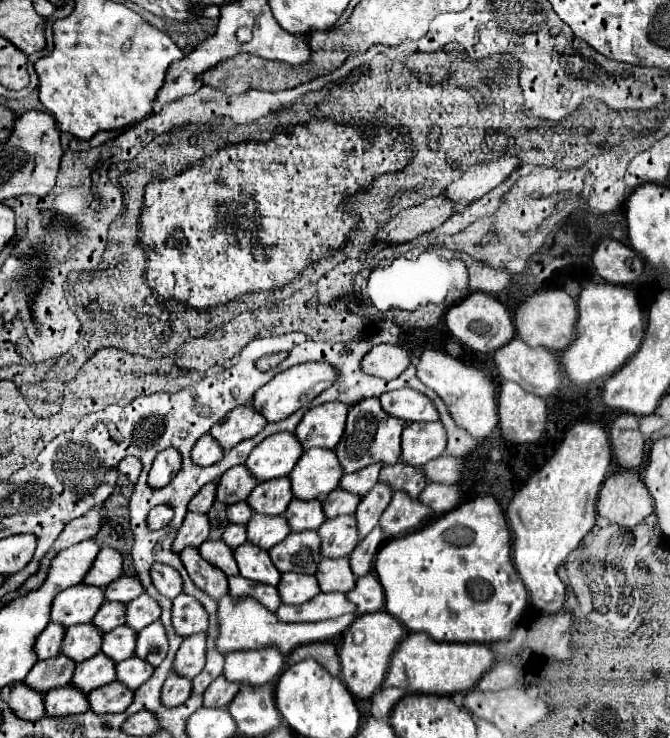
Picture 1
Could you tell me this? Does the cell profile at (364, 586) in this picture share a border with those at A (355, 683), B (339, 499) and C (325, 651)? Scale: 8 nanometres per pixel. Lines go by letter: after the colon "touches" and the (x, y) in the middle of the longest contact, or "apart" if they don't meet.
A: touches (370, 613)
B: apart
C: apart

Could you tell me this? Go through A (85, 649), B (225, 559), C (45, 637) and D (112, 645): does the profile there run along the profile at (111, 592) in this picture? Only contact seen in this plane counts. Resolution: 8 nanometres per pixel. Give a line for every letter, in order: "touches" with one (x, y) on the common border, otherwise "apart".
A: apart
B: apart
C: apart
D: apart

